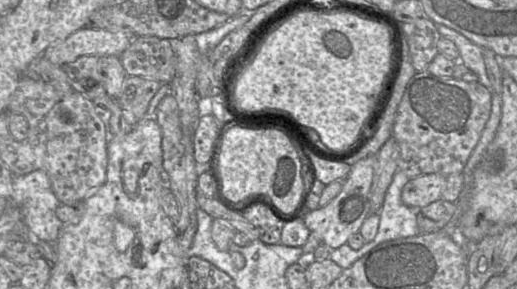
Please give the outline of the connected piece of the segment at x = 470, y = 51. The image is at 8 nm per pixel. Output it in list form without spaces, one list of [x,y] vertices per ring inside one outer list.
[[[436,25],[441,37],[450,39],[457,46],[460,61],[478,76],[478,82],[491,90],[491,82],[487,76],[483,48],[471,42],[464,35],[444,25]]]

